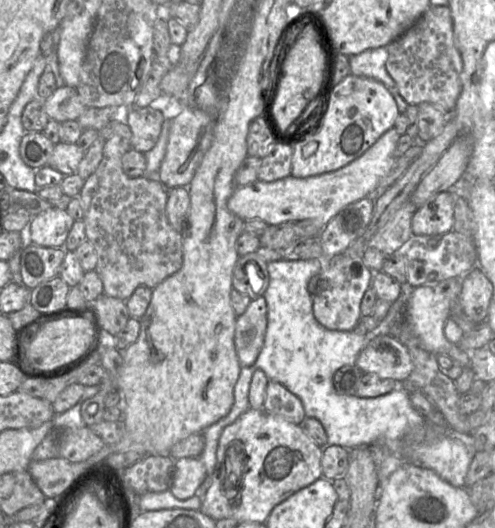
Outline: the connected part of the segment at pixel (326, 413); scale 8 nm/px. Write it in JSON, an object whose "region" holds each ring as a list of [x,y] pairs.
{"region":[[[323,259],[309,260],[276,260],[267,263],[269,271],[269,284],[263,297],[267,303],[267,327],[264,336],[264,343],[259,356],[253,366],[243,366],[240,375],[234,387],[234,404],[227,416],[216,423],[204,429],[202,432],[205,445],[199,456],[203,462],[207,477],[199,486],[196,494],[186,500],[177,499],[170,489],[162,492],[148,492],[138,499],[138,509],[140,511],[152,511],[161,509],[183,508],[189,510],[200,510],[203,497],[211,485],[211,474],[216,465],[216,451],[218,441],[223,429],[232,424],[250,408],[248,394],[252,375],[256,369],[262,370],[270,381],[278,382],[285,386],[290,392],[296,395],[302,402],[306,417],[316,418],[323,425],[327,434],[327,444],[324,447],[332,445],[341,446],[349,451],[359,446],[369,446],[372,443],[381,443],[390,450],[392,454],[400,454],[404,447],[405,437],[413,430],[423,429],[425,418],[411,404],[409,393],[400,387],[391,392],[372,398],[361,398],[357,395],[338,394],[333,386],[332,378],[334,373],[345,365],[354,365],[358,355],[368,342],[378,335],[391,334],[395,325],[396,316],[404,310],[404,296],[401,295],[394,301],[387,315],[379,322],[377,327],[368,331],[364,335],[359,335],[353,331],[329,330],[323,327],[314,317],[312,311],[312,294],[308,291],[307,285],[313,276],[317,276],[323,270]]]}

